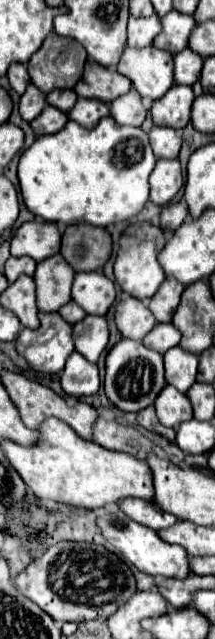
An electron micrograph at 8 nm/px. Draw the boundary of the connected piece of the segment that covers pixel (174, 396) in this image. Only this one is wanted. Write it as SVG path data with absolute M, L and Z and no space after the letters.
M166 385L158 399L154 401L154 407L156 407L156 415L158 415L158 421L164 425L164 427L172 427L176 429L180 423L184 421L190 421L192 419L192 405L188 401L188 397L184 393L180 393L176 387L172 385Z

